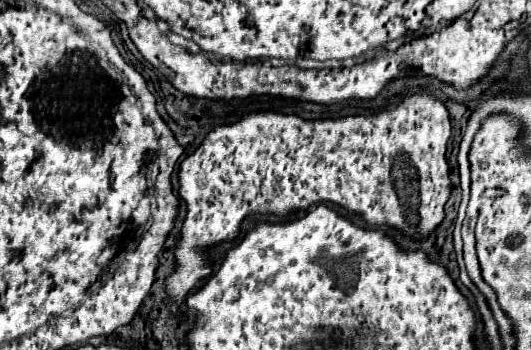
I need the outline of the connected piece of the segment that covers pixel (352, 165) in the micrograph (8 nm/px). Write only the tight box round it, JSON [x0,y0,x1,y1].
[167,95,451,311]

